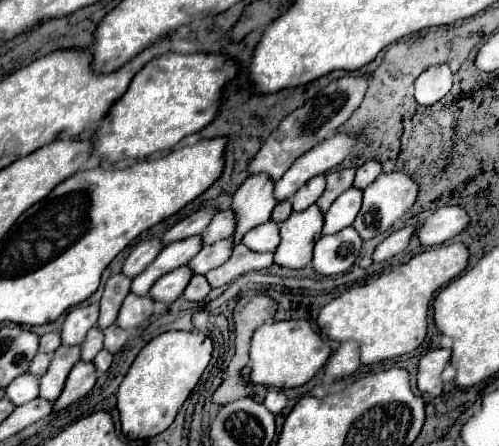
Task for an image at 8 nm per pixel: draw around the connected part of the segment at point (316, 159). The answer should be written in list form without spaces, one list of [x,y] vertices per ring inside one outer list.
[[[333,135],[327,141],[321,141],[311,151],[307,151],[299,161],[295,161],[285,175],[275,183],[275,199],[289,199],[299,187],[303,187],[311,177],[327,173],[331,167],[339,165],[353,149],[357,137],[353,135]]]

